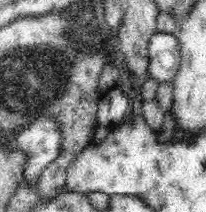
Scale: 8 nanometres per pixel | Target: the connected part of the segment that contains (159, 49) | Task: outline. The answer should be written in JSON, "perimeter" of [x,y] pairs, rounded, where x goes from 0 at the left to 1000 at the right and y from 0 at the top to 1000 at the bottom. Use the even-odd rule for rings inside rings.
{"perimeter":[[[748,156],[718,198],[718,344],[757,392],[845,373],[874,311],[869,198],[845,156]]]}

